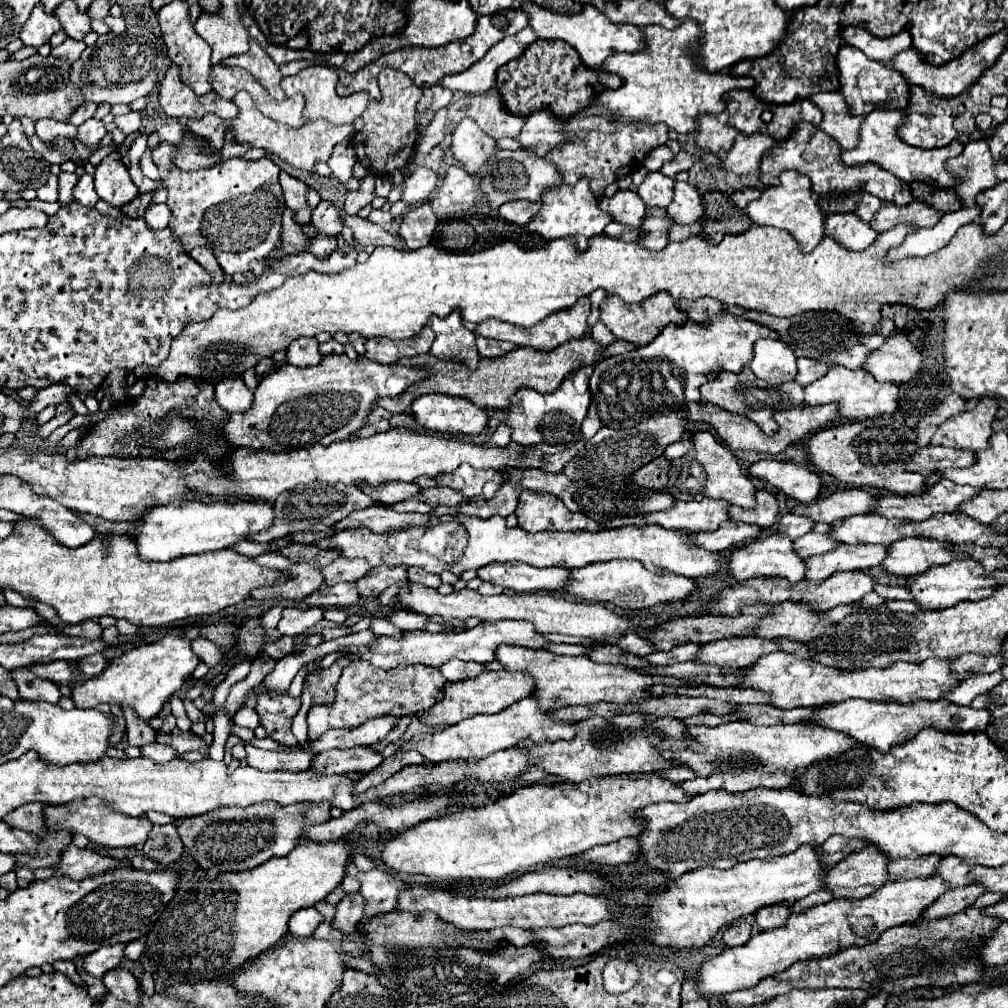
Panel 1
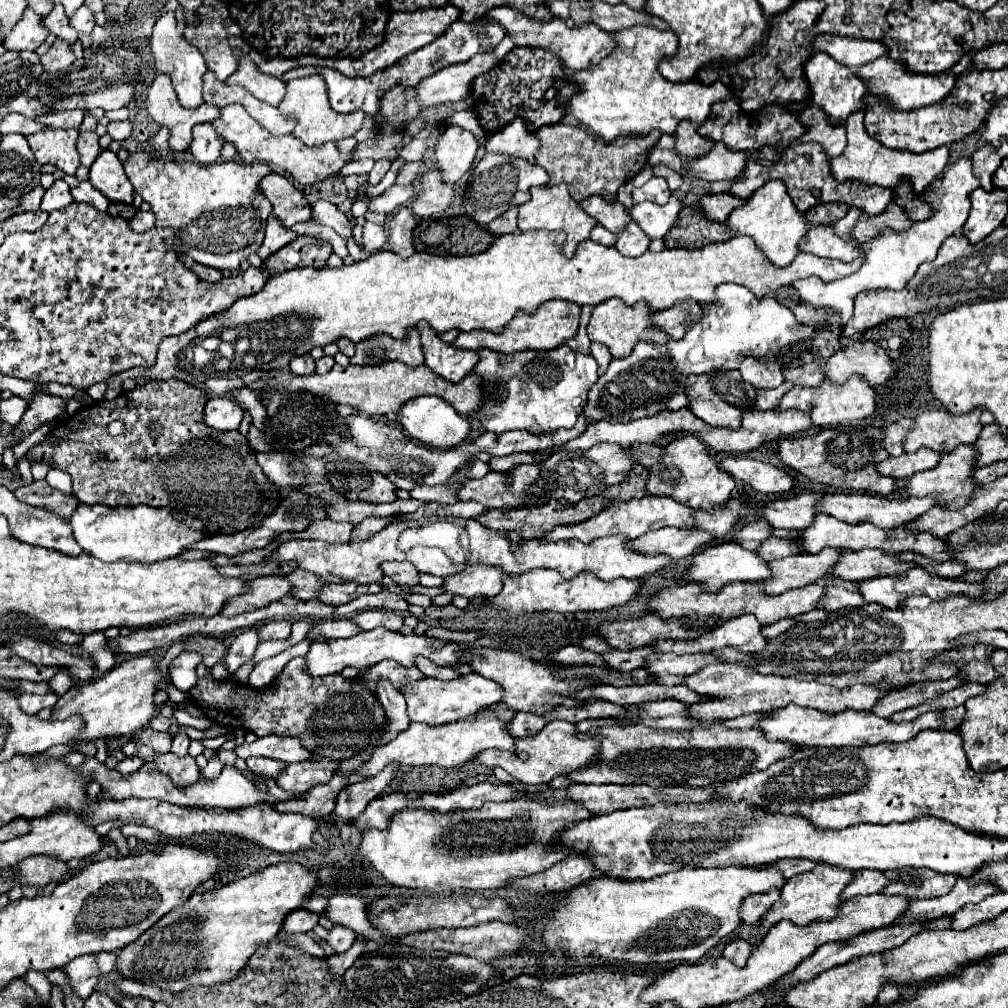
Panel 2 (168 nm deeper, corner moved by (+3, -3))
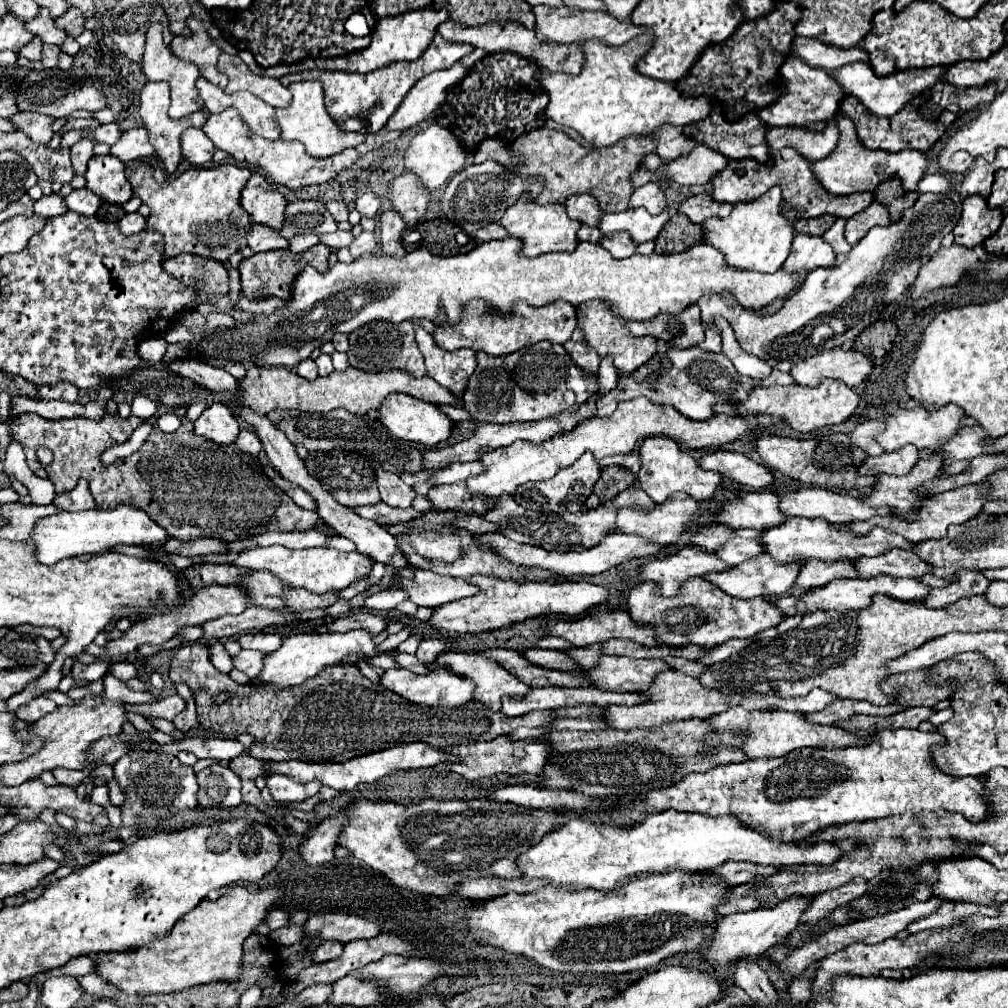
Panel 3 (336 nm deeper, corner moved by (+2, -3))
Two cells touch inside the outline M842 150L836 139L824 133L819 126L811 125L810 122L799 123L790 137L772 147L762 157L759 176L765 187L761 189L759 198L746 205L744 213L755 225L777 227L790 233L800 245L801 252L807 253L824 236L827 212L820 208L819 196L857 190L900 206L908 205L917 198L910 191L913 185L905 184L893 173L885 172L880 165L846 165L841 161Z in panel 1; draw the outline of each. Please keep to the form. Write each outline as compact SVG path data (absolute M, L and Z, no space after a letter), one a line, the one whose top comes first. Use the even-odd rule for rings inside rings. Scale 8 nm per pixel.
M801 122L796 125L796 130L790 137L772 147L762 157L760 182L763 186L776 186L779 184L781 173L792 170L809 177L812 189L818 196L857 190L875 195L883 202L891 201L892 204L900 206L908 205L917 198L910 191L913 185L905 184L904 181L893 176L893 173L885 172L885 169L880 165L846 165L841 161L842 150L836 139L824 133L822 129L819 129L819 126L811 125L810 122Z
M788 170L781 173L779 178L779 184L762 188L760 197L748 203L743 211L753 224L783 229L795 237L801 252L810 252L824 236L827 212L820 208L819 196L814 193L809 177Z

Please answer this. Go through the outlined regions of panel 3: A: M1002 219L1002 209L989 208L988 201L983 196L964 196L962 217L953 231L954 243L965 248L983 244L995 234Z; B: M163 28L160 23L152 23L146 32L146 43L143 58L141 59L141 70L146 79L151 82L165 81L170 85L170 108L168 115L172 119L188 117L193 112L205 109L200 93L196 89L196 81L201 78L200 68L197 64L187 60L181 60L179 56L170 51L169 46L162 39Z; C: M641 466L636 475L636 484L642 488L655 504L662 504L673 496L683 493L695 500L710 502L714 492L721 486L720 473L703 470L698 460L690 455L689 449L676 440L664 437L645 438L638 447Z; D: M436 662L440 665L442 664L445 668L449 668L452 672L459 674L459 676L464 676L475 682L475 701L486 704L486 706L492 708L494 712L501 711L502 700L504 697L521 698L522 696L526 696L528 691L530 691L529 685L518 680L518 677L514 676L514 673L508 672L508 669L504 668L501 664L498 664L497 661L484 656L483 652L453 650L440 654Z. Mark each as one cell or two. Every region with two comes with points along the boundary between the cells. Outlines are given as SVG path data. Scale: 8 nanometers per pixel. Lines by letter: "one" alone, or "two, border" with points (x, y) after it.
A: one
B: one
C: one
D: one

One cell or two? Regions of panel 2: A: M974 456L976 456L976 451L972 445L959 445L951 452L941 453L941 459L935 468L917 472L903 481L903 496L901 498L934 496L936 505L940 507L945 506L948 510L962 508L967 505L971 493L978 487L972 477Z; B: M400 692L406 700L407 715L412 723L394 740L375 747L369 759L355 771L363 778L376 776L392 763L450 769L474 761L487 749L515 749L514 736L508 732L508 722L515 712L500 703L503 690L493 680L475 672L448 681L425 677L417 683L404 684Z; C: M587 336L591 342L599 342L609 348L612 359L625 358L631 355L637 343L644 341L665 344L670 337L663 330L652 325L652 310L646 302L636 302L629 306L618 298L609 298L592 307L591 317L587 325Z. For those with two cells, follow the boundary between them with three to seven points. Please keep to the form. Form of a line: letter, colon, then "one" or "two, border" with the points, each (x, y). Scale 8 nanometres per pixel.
A: one
B: two, border (499, 703), (490, 704), (466, 719), (438, 725), (412, 723)
C: one

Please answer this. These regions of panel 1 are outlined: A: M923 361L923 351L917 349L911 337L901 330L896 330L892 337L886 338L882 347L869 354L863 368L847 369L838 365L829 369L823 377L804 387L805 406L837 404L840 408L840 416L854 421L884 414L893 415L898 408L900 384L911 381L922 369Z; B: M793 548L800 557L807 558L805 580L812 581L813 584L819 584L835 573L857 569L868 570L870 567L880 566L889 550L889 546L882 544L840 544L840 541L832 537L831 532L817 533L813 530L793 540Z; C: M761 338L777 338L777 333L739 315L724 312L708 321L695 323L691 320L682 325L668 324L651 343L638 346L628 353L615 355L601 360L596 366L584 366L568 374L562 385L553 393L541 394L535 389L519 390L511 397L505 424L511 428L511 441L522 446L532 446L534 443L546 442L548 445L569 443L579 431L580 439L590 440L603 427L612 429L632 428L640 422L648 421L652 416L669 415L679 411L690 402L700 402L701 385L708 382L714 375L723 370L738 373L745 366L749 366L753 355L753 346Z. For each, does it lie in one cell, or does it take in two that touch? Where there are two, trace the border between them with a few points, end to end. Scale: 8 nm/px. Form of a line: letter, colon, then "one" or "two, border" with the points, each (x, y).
A: two, border (863, 369), (867, 370), (878, 381), (890, 380), (899, 384)
B: two, border (841, 544), (830, 552), (814, 554), (807, 558)
C: two, border (593, 366), (588, 380), (591, 399), (587, 414), (579, 428), (580, 431)

